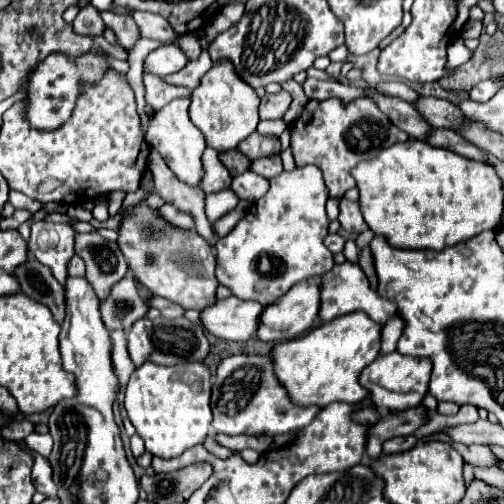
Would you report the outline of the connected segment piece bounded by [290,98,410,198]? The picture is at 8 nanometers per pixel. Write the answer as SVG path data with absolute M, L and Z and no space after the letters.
M328 98L322 102L310 100L306 102L300 116L290 124L290 148L296 166L314 164L322 170L324 184L328 188L330 198L342 198L346 190L354 188L354 178L350 170L358 166L362 160L372 158L382 148L404 142L410 136L396 128L390 118L380 112L372 98L356 100L352 104L340 104L336 98Z

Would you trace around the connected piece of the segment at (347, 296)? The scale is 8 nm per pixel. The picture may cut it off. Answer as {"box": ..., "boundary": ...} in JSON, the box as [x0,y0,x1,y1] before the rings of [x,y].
{"box":[318,260,396,324],"boundary":[[[346,260],[344,264],[334,264],[332,270],[324,272],[320,276],[320,312],[318,312],[318,318],[322,322],[330,322],[342,314],[350,314],[356,310],[364,310],[372,320],[376,320],[378,324],[384,324],[396,312],[396,304],[392,300],[380,296],[376,290],[372,290],[368,284],[368,278],[360,270],[360,266]]]}

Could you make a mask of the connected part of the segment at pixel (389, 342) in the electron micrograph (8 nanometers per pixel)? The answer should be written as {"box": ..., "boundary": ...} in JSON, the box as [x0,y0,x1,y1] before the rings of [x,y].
{"box":[382,316,404,354],"boundary":[[[392,316],[392,320],[388,320],[388,324],[384,324],[382,328],[382,350],[384,354],[390,354],[396,350],[396,344],[402,336],[402,330],[404,330],[404,320],[402,316]]]}

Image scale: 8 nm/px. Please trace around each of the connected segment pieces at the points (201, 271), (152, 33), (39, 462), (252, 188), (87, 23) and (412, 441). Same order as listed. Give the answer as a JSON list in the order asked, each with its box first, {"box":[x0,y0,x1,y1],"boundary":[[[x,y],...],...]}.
[{"box":[118,200,216,310],"boundary":[[[146,200],[122,208],[122,222],[118,228],[118,246],[128,260],[132,276],[146,286],[152,294],[180,304],[182,308],[200,310],[206,304],[216,302],[216,258],[214,248],[196,232],[180,230],[166,222],[156,208],[150,208]]]},{"box":[132,12,178,42],"boundary":[[[134,12],[132,14],[134,22],[138,24],[140,36],[142,38],[152,38],[158,42],[172,42],[178,34],[172,30],[172,26],[168,24],[168,20],[164,20],[160,14],[152,14],[152,12]]]},{"box":[32,452,56,498],"boundary":[[[32,452],[34,456],[34,468],[32,468],[32,482],[36,486],[38,492],[42,492],[46,498],[56,498],[56,484],[52,480],[52,468],[48,468],[48,460],[44,456],[36,456],[36,452]]]},{"box":[232,172,268,200],"boundary":[[[244,172],[232,178],[232,186],[234,194],[240,200],[258,200],[260,196],[264,196],[264,192],[268,192],[268,180],[264,176],[256,176],[254,172]]]},{"box":[72,6,104,36],"boundary":[[[86,6],[80,10],[80,14],[76,16],[76,20],[72,22],[74,30],[82,36],[102,36],[104,34],[104,22],[100,18],[100,12],[94,6]]]},{"box":[382,436,418,454],"boundary":[[[396,436],[396,438],[390,438],[384,442],[382,450],[386,454],[398,454],[398,452],[406,452],[410,448],[414,448],[418,444],[416,436]]]}]

